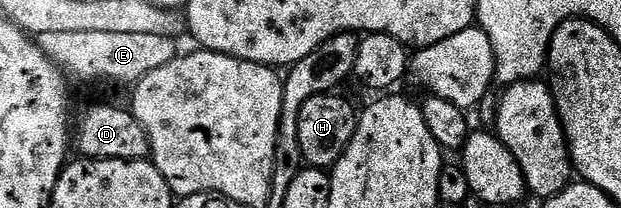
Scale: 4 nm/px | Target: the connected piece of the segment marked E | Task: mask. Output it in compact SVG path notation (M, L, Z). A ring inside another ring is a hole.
M42 33L36 37L41 51L58 67L68 70L84 79L108 79L118 83L133 85L155 69L168 65L169 61L177 58L180 49L177 40L153 36L152 33Z

